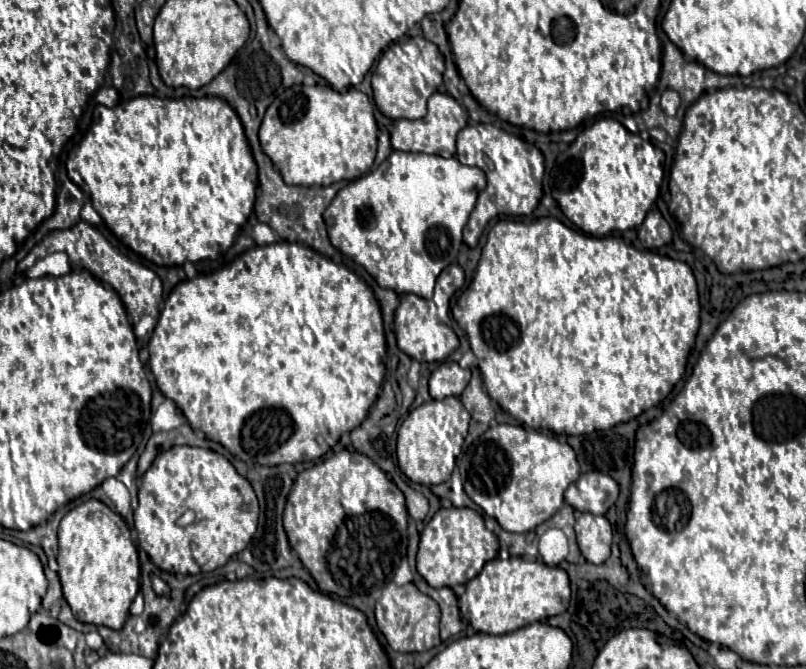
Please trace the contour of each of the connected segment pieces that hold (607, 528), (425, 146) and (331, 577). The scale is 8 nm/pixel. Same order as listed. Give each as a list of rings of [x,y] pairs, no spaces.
[[[583,513],[575,523],[577,543],[583,557],[593,563],[601,565],[609,559],[611,553],[611,525],[605,517],[597,517],[593,513]]]
[[[433,93],[429,97],[429,113],[423,119],[409,121],[399,119],[391,131],[391,145],[397,151],[413,151],[413,153],[431,153],[441,157],[455,155],[455,137],[467,125],[469,115],[467,109],[461,107],[451,95],[447,93]]]
[[[339,451],[301,471],[287,497],[283,525],[289,545],[327,593],[339,597],[369,595],[393,581],[393,575],[407,555],[407,505],[403,493],[393,481],[363,453]]]

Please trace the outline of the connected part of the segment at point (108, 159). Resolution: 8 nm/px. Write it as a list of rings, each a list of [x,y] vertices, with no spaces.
[[[145,95],[145,97],[135,97],[125,105],[115,105],[115,107],[103,107],[97,105],[95,109],[95,121],[89,129],[89,133],[85,135],[85,139],[81,141],[81,145],[67,157],[67,173],[69,179],[83,187],[83,183],[87,185],[89,193],[91,193],[91,203],[97,209],[97,213],[103,217],[103,221],[107,223],[107,227],[121,239],[125,241],[133,251],[141,253],[143,257],[155,261],[155,263],[169,263],[169,265],[183,265],[185,261],[191,263],[199,263],[205,259],[217,259],[219,255],[225,255],[229,251],[229,247],[235,243],[241,227],[247,223],[251,211],[253,211],[253,203],[255,203],[255,191],[257,191],[257,163],[251,155],[243,125],[235,113],[235,109],[219,99],[219,97],[185,97],[185,99],[159,99],[155,95]]]

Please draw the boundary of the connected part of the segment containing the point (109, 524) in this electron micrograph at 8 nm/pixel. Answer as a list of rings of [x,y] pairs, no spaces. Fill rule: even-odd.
[[[97,499],[71,509],[60,521],[57,563],[63,597],[77,621],[119,631],[129,617],[129,607],[139,593],[141,579],[137,549],[121,515]]]

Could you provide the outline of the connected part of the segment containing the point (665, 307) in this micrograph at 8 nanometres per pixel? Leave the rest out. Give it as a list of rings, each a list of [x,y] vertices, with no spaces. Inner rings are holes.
[[[543,217],[528,223],[518,219],[500,220],[487,235],[487,243],[483,247],[477,273],[473,283],[459,297],[453,307],[453,317],[461,329],[465,329],[471,349],[479,361],[479,369],[483,373],[483,381],[491,399],[495,399],[503,411],[515,417],[519,423],[531,429],[545,429],[545,425],[554,434],[585,435],[593,431],[605,431],[619,423],[639,417],[643,411],[661,403],[675,387],[675,383],[683,377],[687,355],[695,343],[695,335],[699,331],[699,293],[693,271],[683,261],[660,255],[650,250],[638,250],[626,243],[619,235],[593,237],[575,231],[553,217]]]

